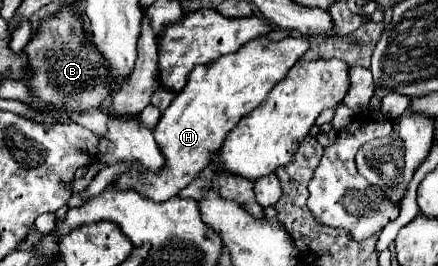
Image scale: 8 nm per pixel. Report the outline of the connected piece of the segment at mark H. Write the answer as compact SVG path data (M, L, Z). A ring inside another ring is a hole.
M254 38L246 42L238 52L226 54L212 64L196 66L188 84L176 94L172 104L162 112L158 126L154 128L154 138L166 158L164 170L160 174L146 172L136 162L130 164L130 172L122 174L114 188L134 188L148 194L156 202L166 202L186 188L200 172L212 162L216 152L222 148L226 134L238 124L238 120L256 108L268 92L288 74L288 70L306 54L310 40L306 38L284 38L280 42L268 38ZM144 172L146 176L140 176Z

